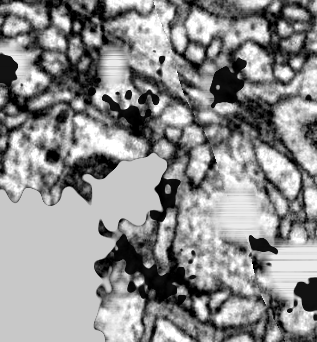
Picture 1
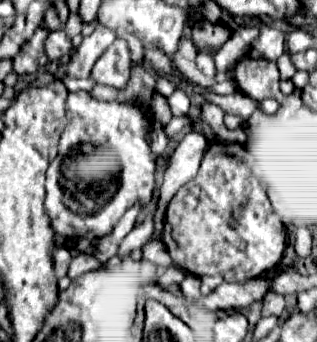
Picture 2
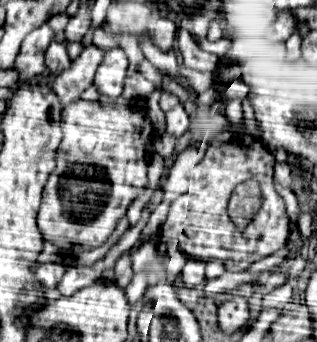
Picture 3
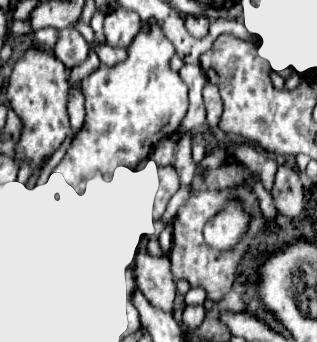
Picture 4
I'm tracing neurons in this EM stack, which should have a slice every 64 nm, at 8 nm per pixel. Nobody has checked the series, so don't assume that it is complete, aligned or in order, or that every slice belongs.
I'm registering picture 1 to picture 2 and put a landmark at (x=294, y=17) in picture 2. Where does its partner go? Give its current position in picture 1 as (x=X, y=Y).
(x=287, y=1)

